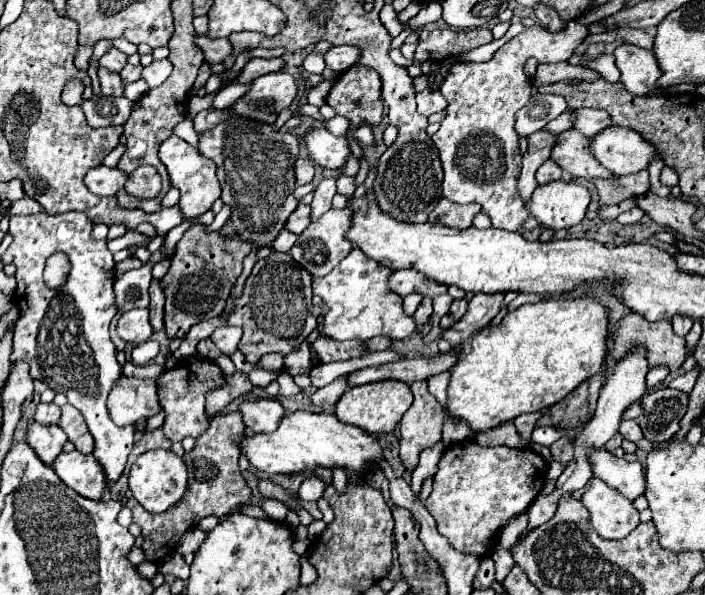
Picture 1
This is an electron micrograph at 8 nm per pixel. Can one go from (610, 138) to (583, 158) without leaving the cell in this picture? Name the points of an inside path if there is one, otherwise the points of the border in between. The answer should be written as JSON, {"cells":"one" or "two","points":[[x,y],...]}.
{"cells":"two","points":[[591,139],[590,150],[594,153],[594,156],[600,161],[600,164],[603,164],[617,177]]}

